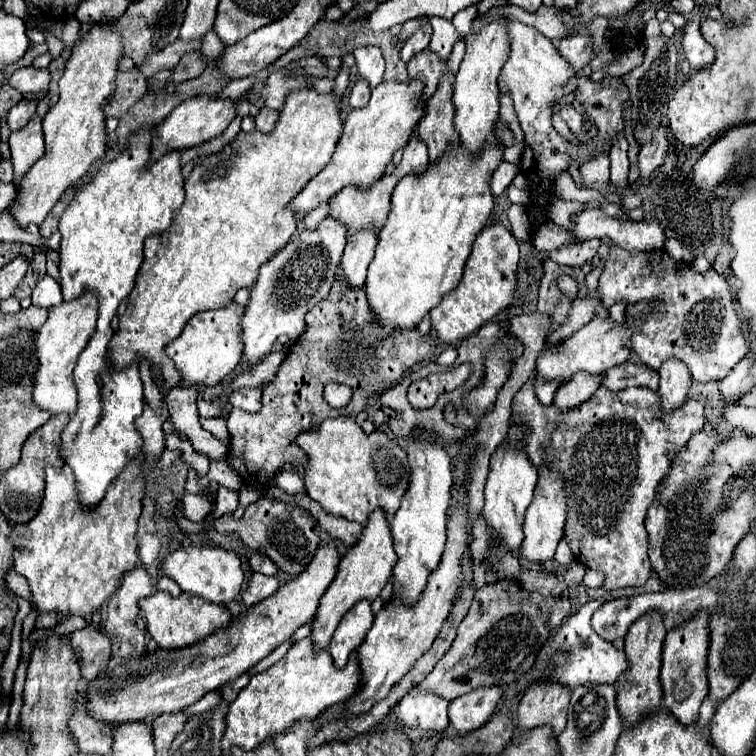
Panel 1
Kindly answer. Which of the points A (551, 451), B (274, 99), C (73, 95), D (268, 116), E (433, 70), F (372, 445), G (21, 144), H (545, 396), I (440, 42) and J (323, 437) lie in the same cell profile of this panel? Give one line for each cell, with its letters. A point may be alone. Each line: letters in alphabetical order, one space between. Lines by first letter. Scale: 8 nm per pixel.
A
B
C
D
E
F J
G
H
I

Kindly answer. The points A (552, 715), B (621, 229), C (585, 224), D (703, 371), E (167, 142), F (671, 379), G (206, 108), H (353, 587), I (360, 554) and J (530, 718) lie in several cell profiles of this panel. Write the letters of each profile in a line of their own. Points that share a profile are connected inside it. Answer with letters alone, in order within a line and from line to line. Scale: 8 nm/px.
A J
B C
D
E G
F
H I

